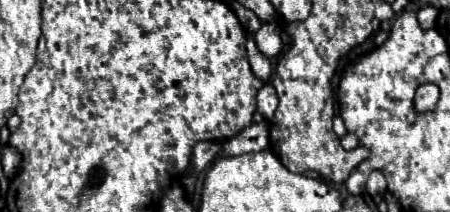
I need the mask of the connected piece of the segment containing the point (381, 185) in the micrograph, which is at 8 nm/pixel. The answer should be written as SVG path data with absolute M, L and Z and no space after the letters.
M374 170L370 176L368 176L368 182L366 182L366 190L370 196L376 196L376 194L384 194L386 192L386 178L380 170Z

